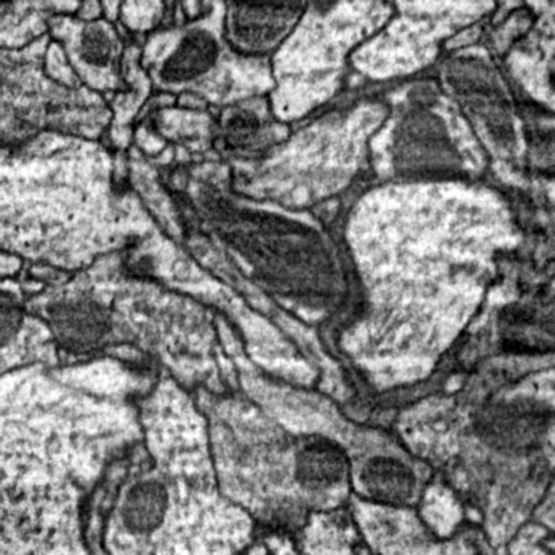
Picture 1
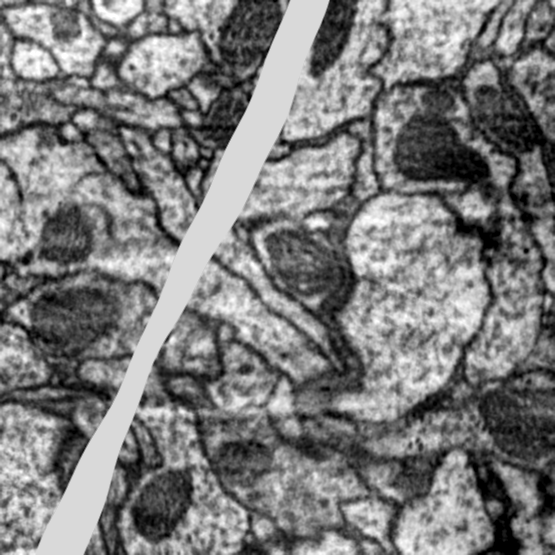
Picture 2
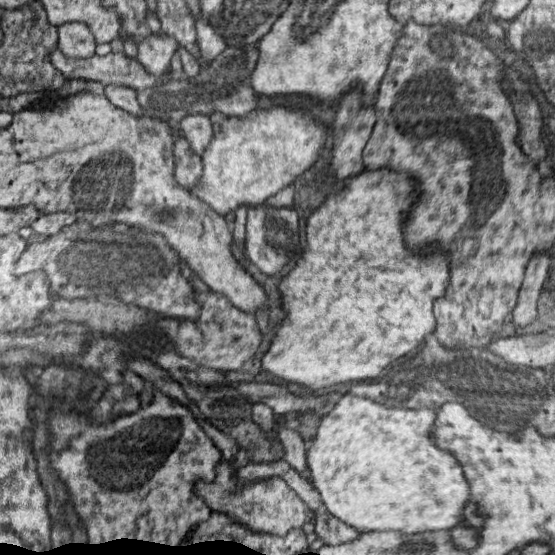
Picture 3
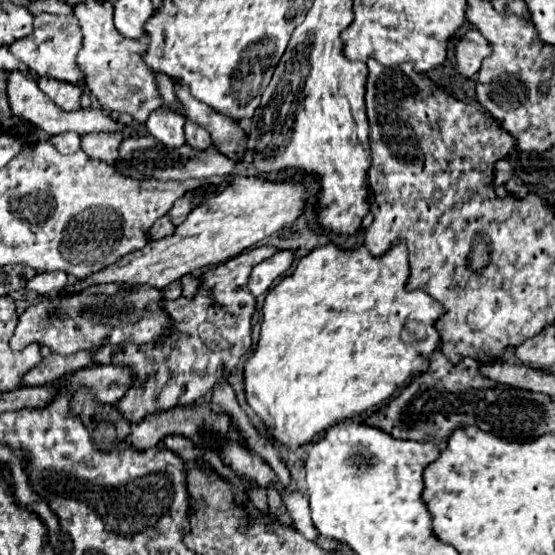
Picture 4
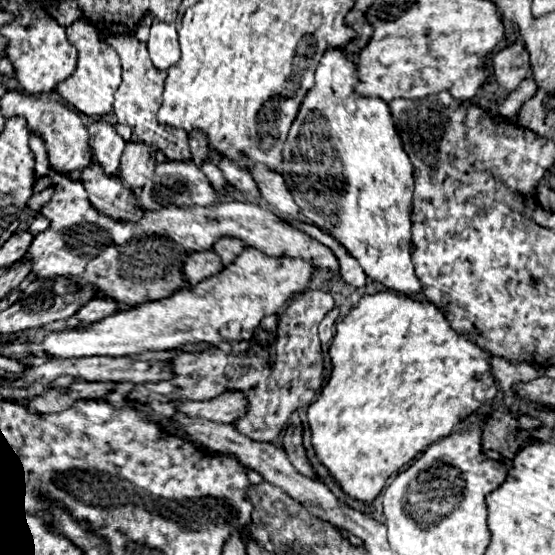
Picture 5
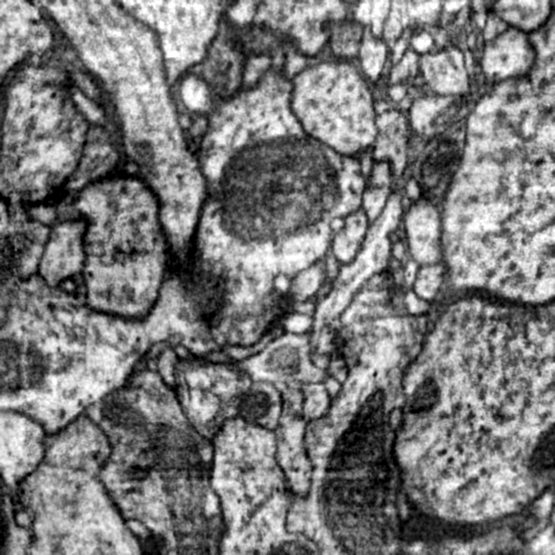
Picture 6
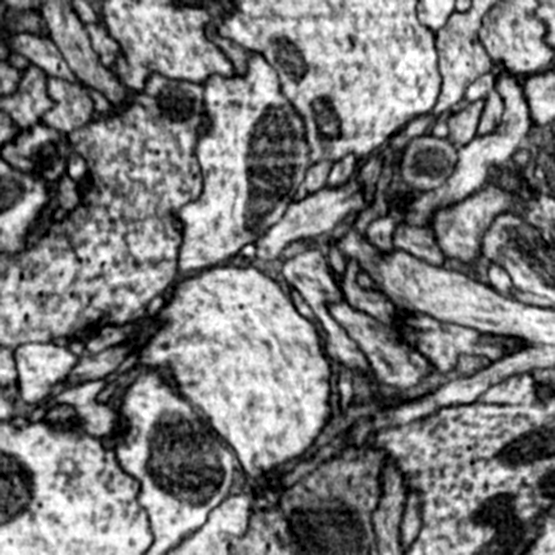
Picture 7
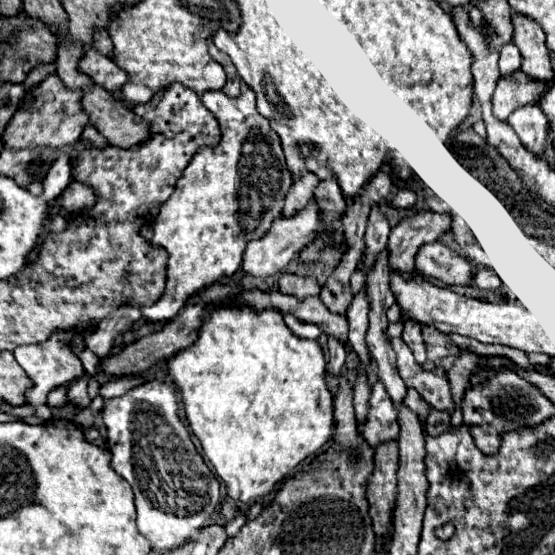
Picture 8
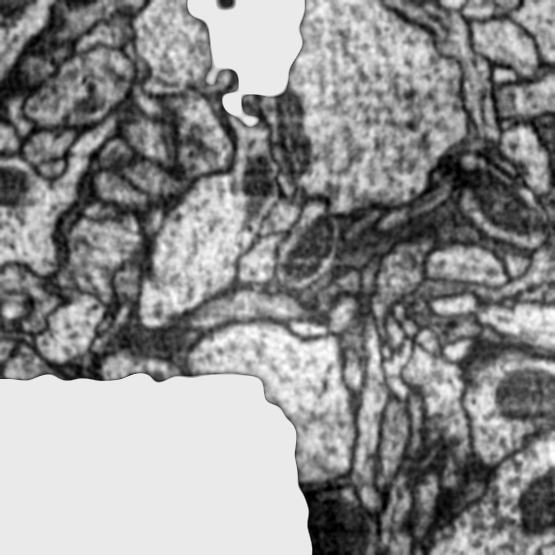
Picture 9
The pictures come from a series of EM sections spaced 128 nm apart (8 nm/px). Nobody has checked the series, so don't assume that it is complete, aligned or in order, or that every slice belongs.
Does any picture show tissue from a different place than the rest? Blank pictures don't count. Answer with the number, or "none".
6

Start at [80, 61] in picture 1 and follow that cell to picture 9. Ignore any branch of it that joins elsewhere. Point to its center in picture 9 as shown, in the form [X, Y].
[554, 19]

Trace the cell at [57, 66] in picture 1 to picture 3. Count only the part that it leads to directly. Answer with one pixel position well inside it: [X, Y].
[73, 41]

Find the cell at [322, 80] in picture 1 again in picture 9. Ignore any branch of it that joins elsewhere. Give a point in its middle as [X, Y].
[197, 257]

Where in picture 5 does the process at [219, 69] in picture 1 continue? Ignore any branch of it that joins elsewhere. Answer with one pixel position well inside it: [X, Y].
[214, 175]

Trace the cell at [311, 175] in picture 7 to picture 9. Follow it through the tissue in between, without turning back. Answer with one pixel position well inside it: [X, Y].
[284, 216]

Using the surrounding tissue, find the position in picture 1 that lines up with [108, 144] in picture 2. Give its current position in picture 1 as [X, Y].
[126, 157]

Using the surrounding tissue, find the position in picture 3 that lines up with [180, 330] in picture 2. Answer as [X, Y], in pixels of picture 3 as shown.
[180, 281]

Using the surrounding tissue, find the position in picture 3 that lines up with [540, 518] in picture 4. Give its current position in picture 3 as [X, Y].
[538, 491]

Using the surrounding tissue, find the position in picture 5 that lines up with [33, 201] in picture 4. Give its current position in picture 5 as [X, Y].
[83, 232]

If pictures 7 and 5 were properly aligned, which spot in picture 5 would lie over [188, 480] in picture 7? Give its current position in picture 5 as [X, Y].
[432, 510]

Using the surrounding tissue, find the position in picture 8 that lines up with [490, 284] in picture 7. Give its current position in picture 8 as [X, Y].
[472, 288]

